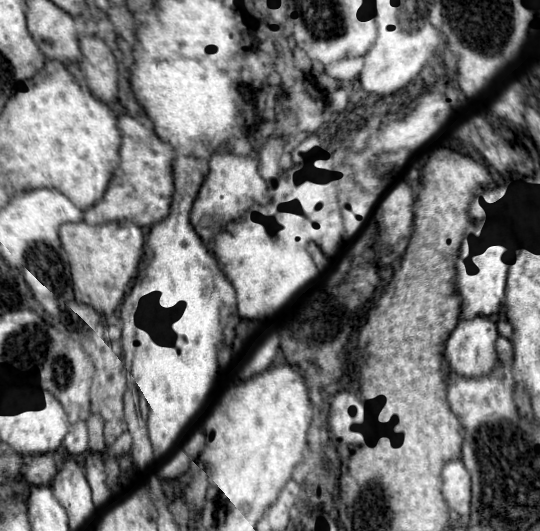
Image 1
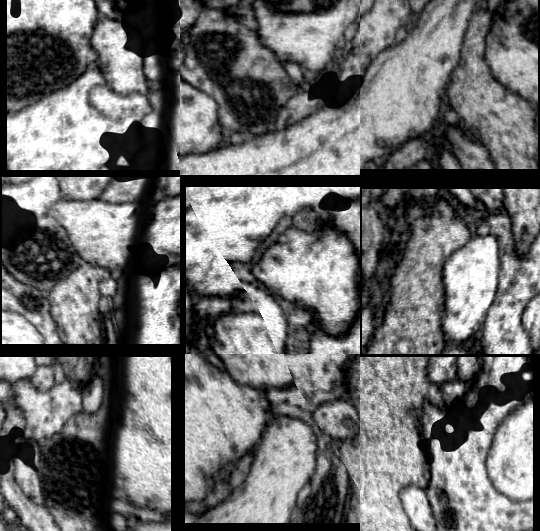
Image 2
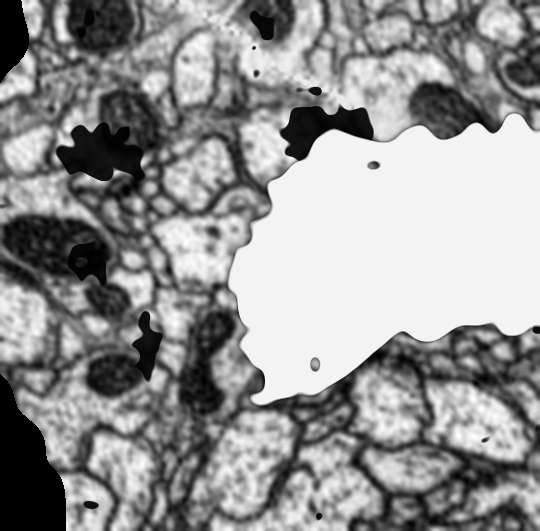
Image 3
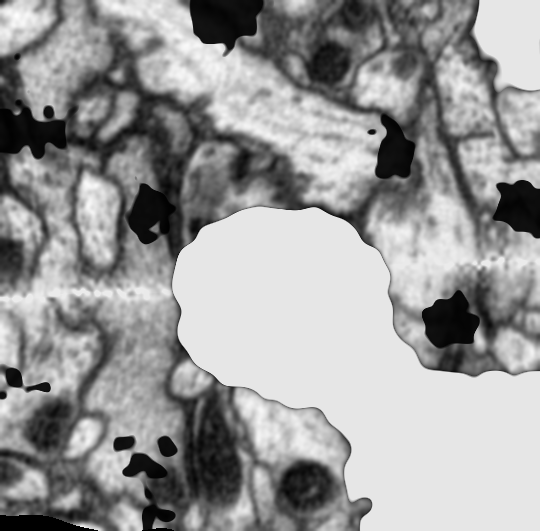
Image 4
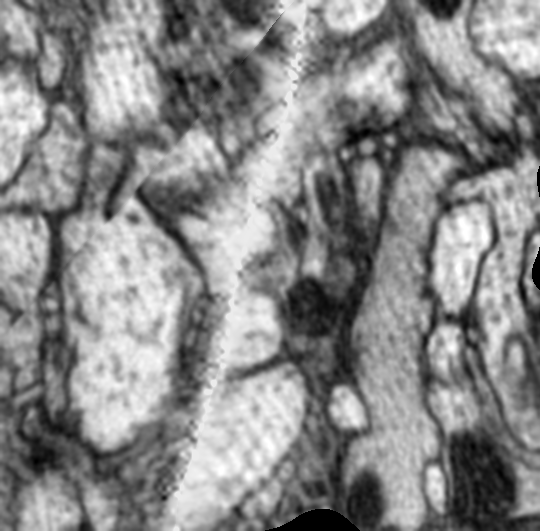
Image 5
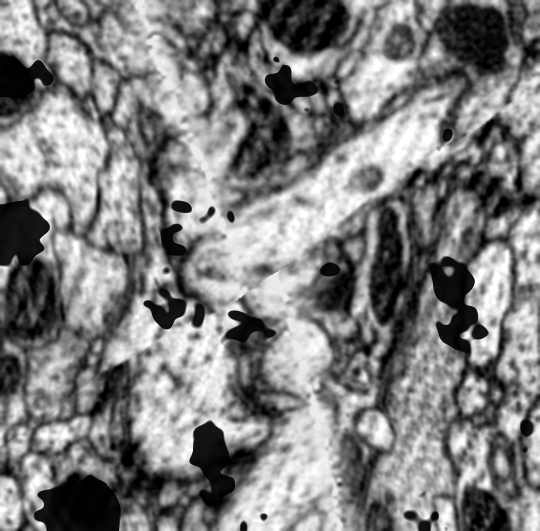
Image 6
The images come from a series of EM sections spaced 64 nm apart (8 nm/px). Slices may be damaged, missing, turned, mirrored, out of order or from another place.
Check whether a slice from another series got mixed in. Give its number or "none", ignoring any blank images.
3

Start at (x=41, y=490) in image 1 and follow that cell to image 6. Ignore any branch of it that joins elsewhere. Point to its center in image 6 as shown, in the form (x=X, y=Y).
(x=1, y=499)

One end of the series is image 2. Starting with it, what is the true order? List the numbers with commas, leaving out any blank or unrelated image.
2, 4, 6, 5, 1

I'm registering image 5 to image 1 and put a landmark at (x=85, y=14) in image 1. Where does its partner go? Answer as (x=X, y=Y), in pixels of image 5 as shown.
(x=46, y=9)

